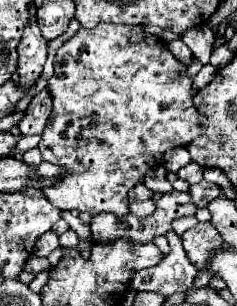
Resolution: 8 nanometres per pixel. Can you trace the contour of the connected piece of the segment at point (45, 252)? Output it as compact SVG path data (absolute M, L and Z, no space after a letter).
M48 231L44 233L38 241L36 241L36 247L34 247L34 255L36 257L48 257L54 249L58 249L60 243L58 243L58 235L54 231Z

